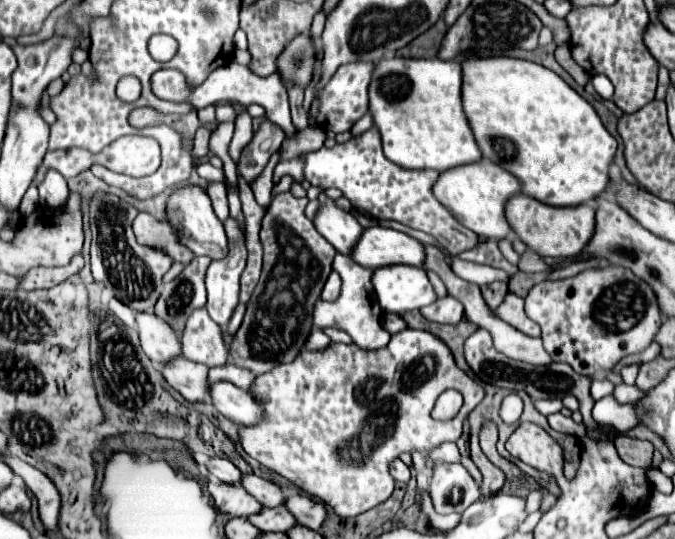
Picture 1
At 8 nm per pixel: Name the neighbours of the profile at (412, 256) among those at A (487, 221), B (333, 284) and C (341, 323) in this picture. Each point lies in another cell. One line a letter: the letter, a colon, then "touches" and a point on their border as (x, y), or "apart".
A: apart
B: apart
C: touches (361, 265)

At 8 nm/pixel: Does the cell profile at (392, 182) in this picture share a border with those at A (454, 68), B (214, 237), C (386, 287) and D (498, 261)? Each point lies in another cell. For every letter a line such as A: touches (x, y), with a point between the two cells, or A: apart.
A: touches (397, 163)
B: apart
C: apart
D: touches (469, 249)

